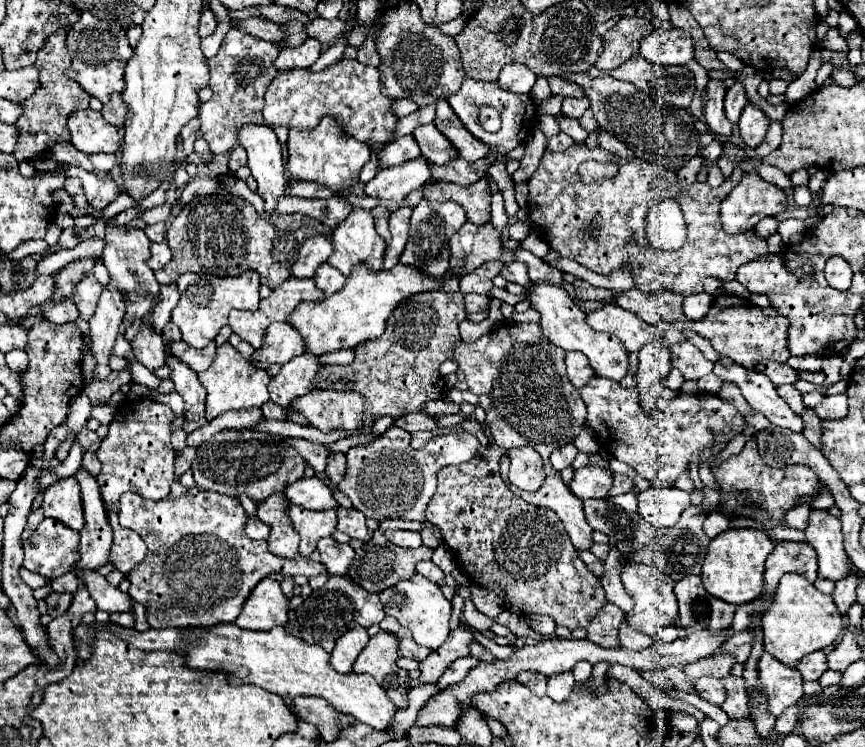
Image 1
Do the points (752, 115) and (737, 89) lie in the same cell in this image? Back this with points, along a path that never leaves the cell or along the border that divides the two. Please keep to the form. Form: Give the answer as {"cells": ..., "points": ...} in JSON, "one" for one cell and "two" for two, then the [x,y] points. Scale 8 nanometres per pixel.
{"cells":"two","points":[[737,124],[738,120],[740,119],[742,110],[746,107],[746,104],[749,103]]}

